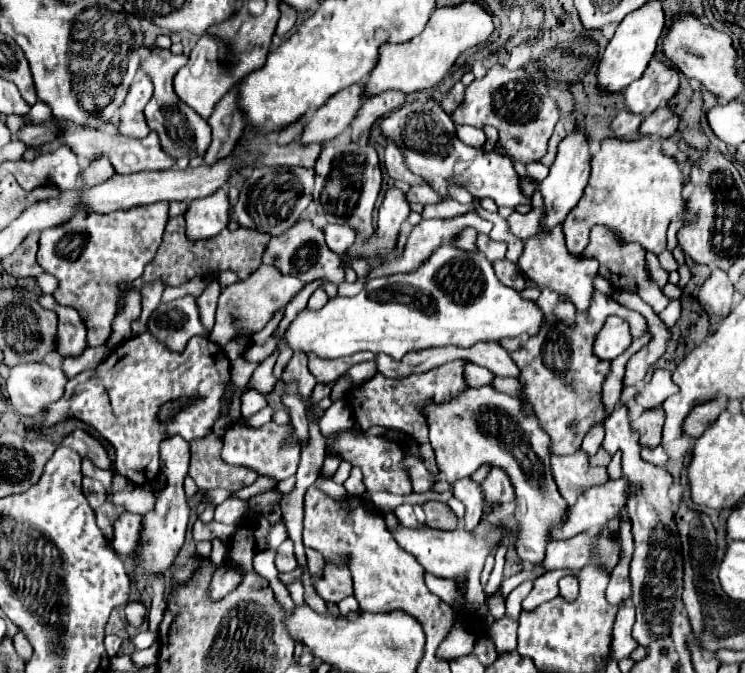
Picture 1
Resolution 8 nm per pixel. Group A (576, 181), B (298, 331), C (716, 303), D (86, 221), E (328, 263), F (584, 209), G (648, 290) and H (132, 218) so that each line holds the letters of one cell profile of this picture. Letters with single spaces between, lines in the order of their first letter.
A
B
C
D H
E
F
G

